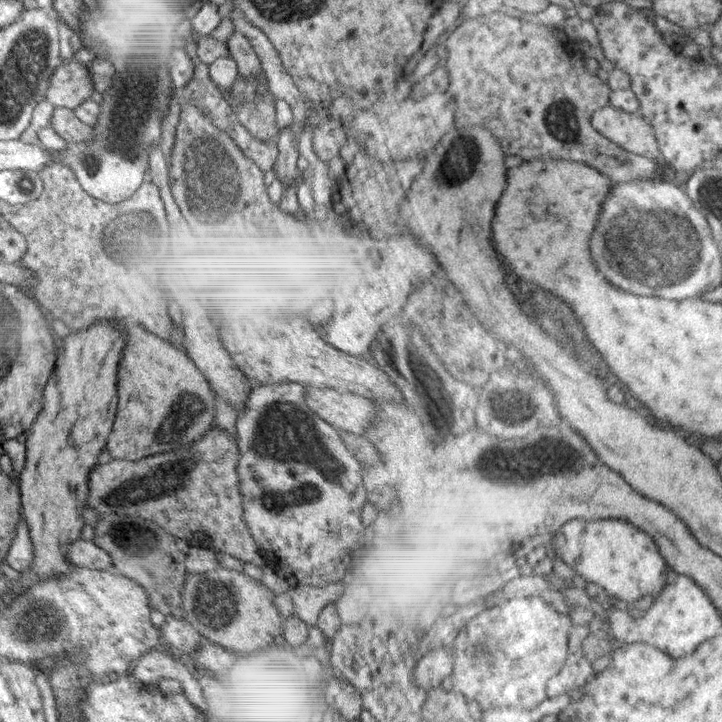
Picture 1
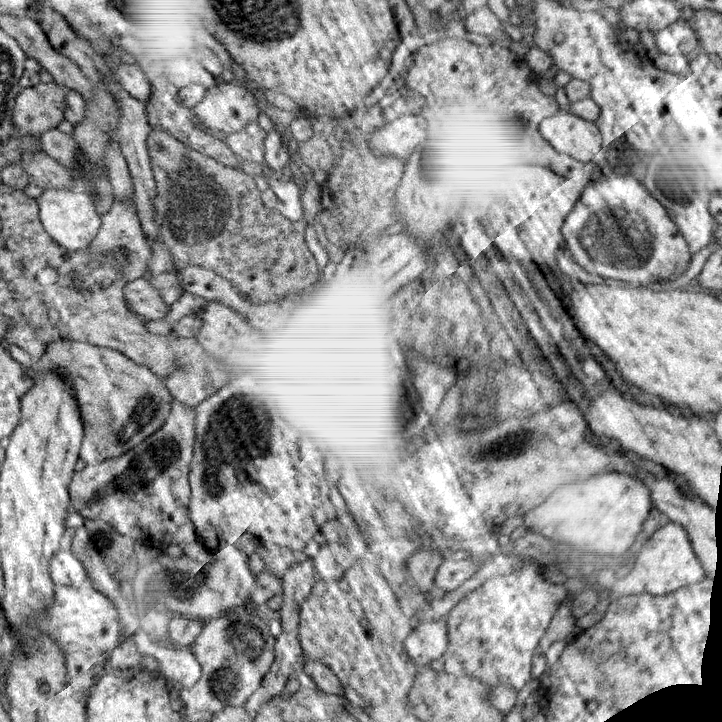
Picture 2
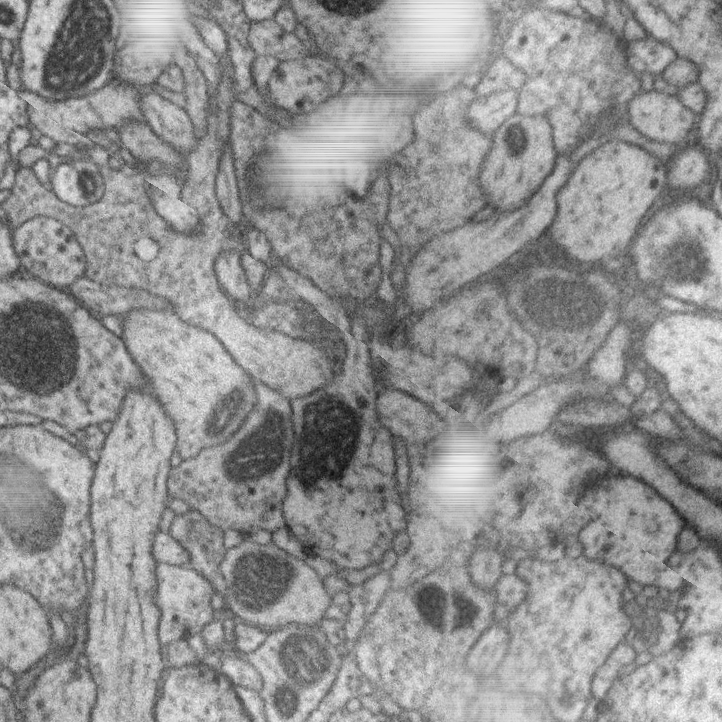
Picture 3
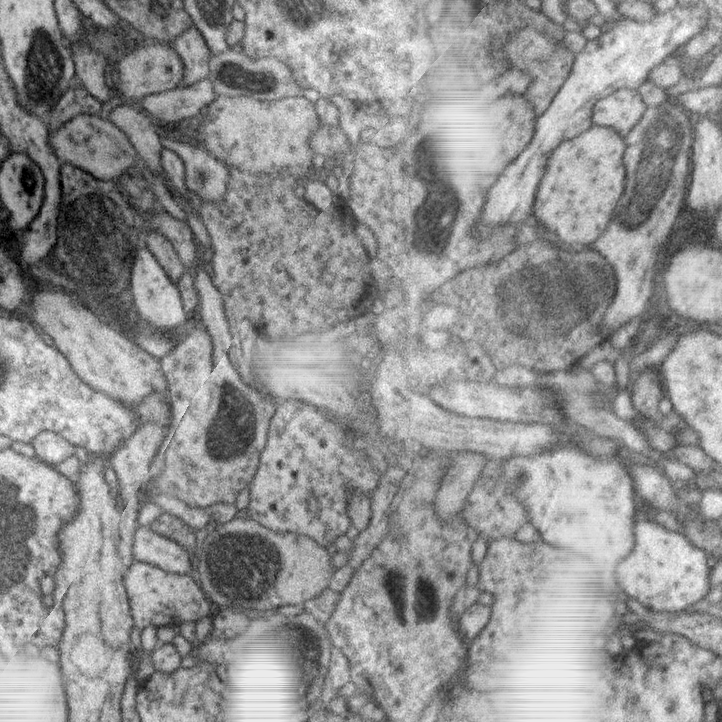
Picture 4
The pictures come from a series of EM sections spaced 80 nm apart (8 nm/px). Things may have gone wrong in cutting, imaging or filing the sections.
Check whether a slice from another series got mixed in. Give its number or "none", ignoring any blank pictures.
none

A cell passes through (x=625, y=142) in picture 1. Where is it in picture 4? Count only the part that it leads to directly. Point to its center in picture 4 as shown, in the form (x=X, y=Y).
(x=624, y=109)

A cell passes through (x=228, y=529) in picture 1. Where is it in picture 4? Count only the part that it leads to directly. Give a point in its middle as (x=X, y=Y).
(x=211, y=456)

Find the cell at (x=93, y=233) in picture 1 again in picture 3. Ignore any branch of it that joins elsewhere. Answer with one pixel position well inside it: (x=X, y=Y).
(x=183, y=273)

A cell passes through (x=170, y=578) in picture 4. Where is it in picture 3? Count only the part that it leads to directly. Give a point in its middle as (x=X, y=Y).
(x=184, y=597)

